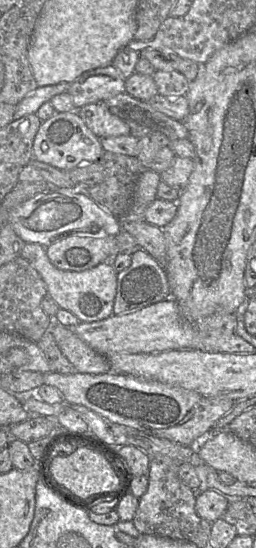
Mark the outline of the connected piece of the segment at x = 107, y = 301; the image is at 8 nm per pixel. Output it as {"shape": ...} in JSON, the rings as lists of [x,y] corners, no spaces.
{"shape":[[[26,243],[20,256],[26,259],[40,274],[46,284],[48,295],[59,308],[71,312],[80,322],[100,321],[113,314],[118,272],[114,269],[111,261],[100,263],[84,271],[61,270],[51,263],[46,248],[38,243]]]}

